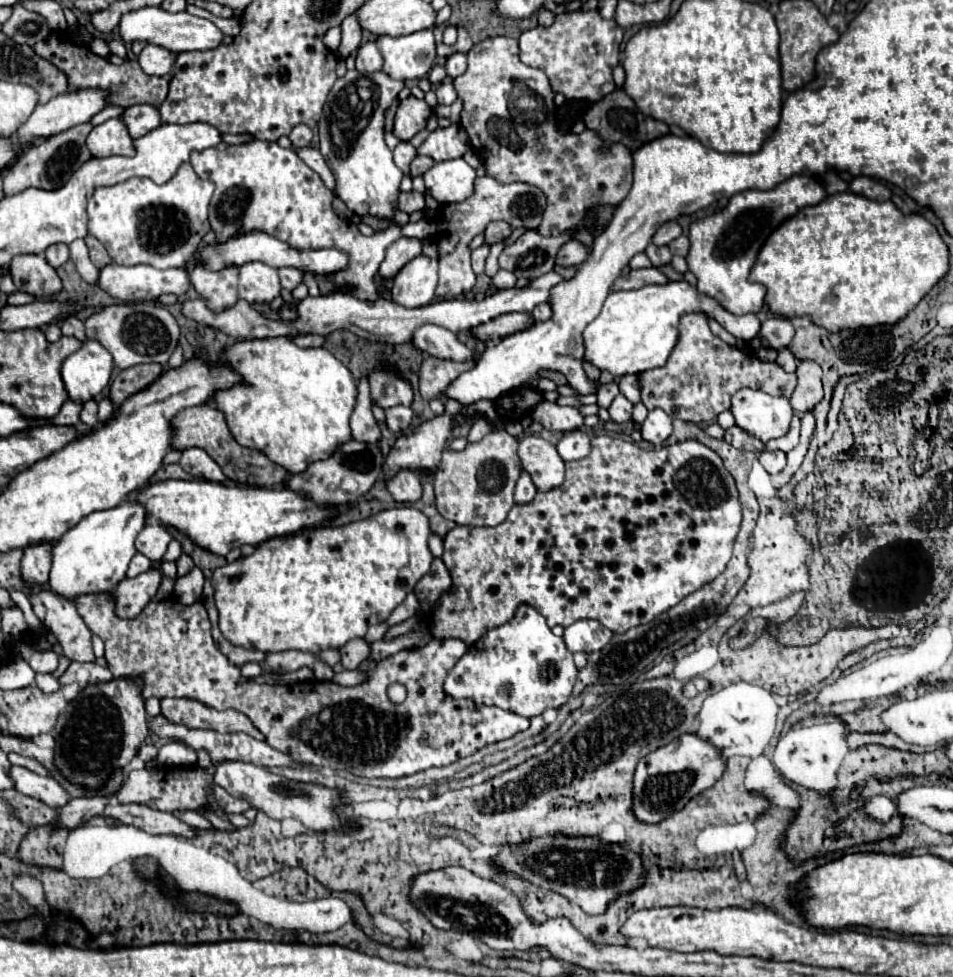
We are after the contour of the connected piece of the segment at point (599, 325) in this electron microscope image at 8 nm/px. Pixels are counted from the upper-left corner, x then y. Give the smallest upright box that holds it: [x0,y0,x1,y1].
[582,281,760,377]

